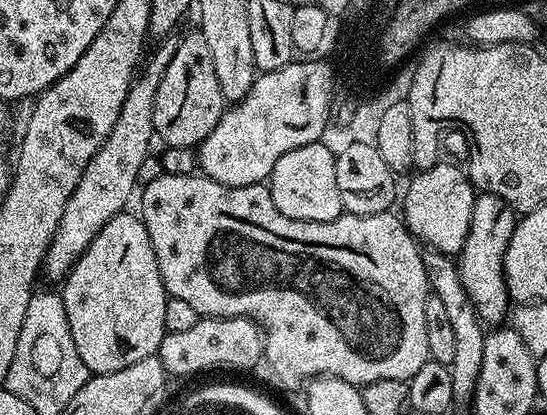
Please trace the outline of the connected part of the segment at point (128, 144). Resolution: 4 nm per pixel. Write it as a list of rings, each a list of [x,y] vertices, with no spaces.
[[[162,40],[155,49],[150,61],[148,59],[145,62],[143,71],[132,82],[114,129],[98,153],[88,162],[74,193],[68,198],[62,217],[56,220],[56,232],[48,242],[48,249],[42,262],[43,270],[45,272],[48,270],[48,275],[52,279],[59,280],[67,276],[97,233],[127,208],[125,205],[134,189],[136,177],[156,135],[153,129],[154,97],[161,77],[169,61],[174,57],[174,52],[168,51],[168,45]]]

